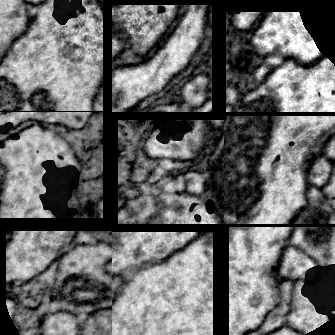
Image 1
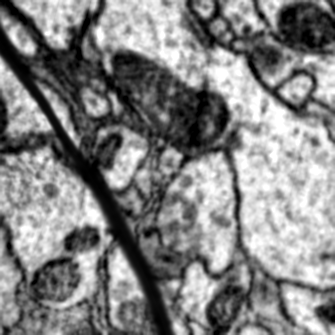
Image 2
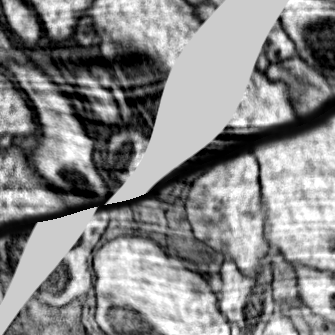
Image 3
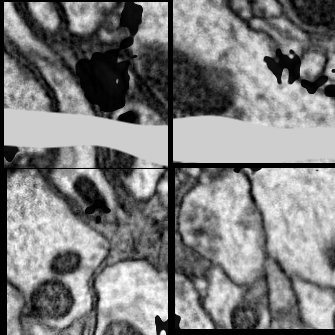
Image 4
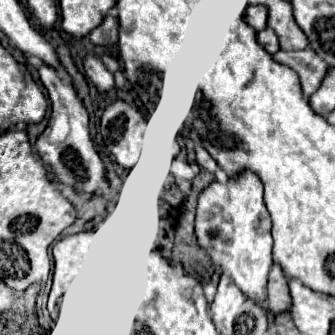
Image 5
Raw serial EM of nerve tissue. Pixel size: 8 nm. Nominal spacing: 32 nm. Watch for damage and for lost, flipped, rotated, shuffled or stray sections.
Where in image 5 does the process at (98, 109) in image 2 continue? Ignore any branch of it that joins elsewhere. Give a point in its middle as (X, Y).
(93, 67)

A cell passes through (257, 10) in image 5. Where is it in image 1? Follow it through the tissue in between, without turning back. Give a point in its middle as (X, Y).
(334, 151)

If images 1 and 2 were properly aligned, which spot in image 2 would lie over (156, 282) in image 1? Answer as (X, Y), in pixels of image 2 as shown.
(256, 214)

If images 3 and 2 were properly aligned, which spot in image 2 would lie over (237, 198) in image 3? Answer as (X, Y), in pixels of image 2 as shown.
(211, 204)

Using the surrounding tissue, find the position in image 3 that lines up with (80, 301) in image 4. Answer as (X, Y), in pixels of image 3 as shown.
(79, 278)

